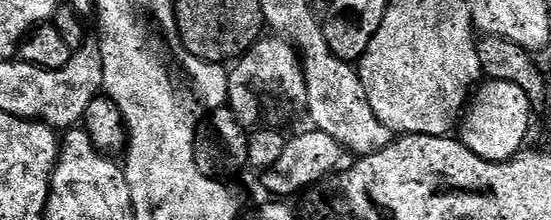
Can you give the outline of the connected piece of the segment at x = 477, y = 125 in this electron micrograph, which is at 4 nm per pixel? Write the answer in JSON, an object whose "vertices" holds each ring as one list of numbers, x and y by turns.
{"vertices":[[485,80,475,90,459,120,458,138,472,153,478,154,483,160,511,159,525,146,532,110,534,110,532,102,518,85,502,80]]}

